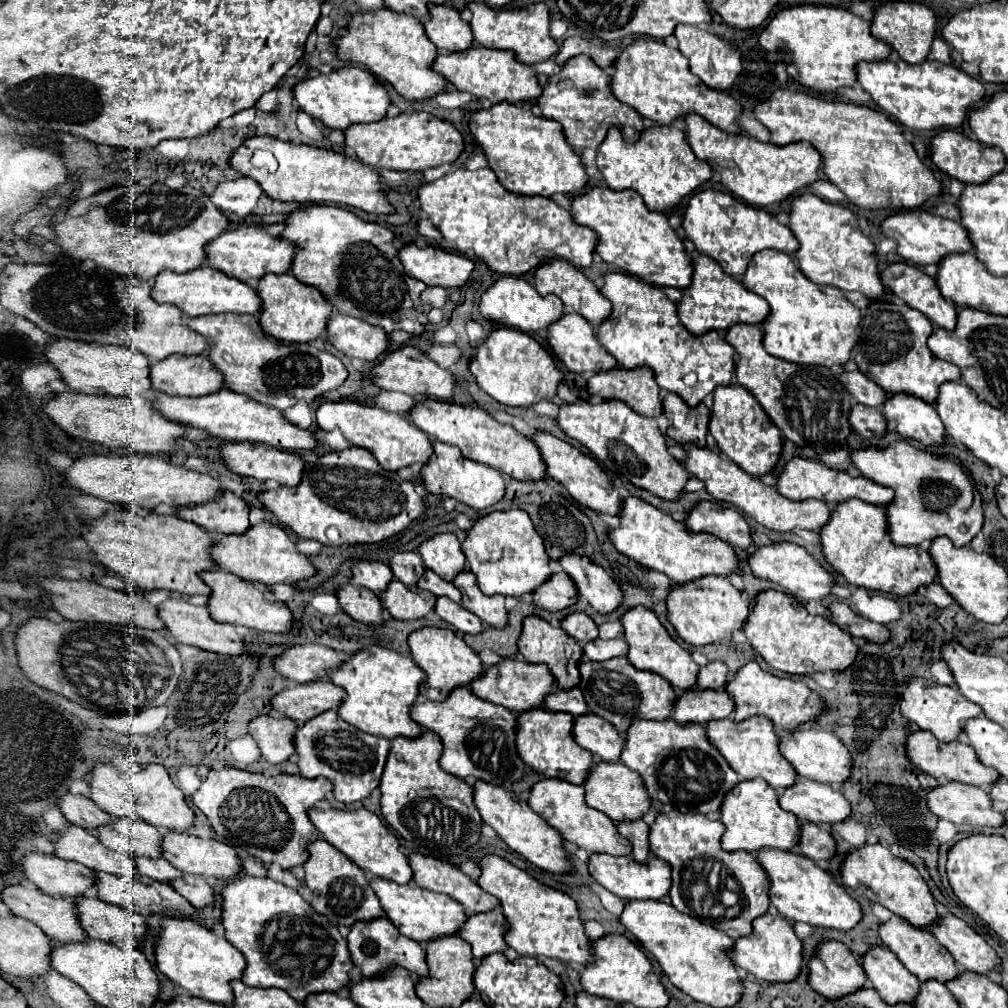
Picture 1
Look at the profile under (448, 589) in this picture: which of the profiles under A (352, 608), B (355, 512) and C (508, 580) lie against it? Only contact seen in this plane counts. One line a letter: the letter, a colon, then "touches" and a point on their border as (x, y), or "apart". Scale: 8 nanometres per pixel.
A: apart
B: apart
C: apart

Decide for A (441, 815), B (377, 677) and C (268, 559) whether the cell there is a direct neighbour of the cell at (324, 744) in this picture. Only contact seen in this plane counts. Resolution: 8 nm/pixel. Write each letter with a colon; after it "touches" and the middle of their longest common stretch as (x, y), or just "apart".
A: touches (384, 764)
B: touches (359, 729)
C: apart

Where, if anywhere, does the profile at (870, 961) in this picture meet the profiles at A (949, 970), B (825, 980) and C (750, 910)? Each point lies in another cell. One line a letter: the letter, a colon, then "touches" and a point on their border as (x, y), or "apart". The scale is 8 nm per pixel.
A: touches (902, 962)
B: touches (864, 972)
C: apart

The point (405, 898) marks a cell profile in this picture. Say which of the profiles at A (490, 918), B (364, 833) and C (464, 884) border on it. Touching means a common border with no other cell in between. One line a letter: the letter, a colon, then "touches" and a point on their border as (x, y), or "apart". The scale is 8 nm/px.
A: touches (463, 925)
B: touches (391, 881)
C: touches (443, 894)

